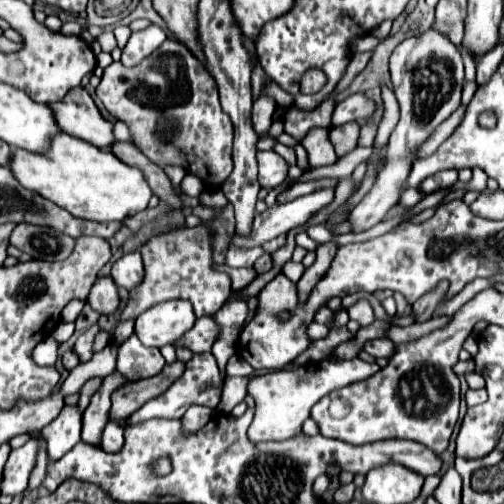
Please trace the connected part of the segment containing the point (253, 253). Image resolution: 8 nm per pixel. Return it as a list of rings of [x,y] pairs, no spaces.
[[[255,248],[255,250],[227,250],[227,258],[225,264],[233,266],[233,268],[253,268],[257,258],[263,256],[263,248]]]

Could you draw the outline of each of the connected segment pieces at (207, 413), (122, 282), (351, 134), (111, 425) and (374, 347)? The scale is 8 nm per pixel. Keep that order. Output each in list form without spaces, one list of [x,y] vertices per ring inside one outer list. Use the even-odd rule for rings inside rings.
[[[191,406],[185,412],[185,416],[183,416],[181,422],[183,422],[183,428],[187,432],[195,432],[195,430],[203,428],[211,420],[211,416],[213,416],[211,408],[207,408],[207,406]]]
[[[137,250],[121,256],[111,268],[111,278],[115,280],[117,286],[123,286],[127,290],[131,290],[131,286],[137,286],[143,280],[141,252]]]
[[[349,122],[343,126],[331,128],[331,142],[335,146],[337,156],[351,152],[357,146],[357,138],[359,138],[359,124],[357,122]]]
[[[107,422],[101,434],[101,448],[105,452],[117,452],[123,446],[123,428],[117,422]]]
[[[381,338],[381,340],[369,340],[365,342],[363,350],[367,354],[371,354],[373,358],[389,358],[395,354],[395,342],[391,342],[389,338]]]

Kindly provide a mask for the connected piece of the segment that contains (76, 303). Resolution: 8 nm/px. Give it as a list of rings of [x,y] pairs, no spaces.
[[[71,300],[71,302],[63,308],[61,318],[63,318],[65,322],[75,322],[75,318],[77,318],[77,316],[79,316],[79,312],[83,310],[83,306],[85,306],[85,302],[83,302],[83,300]]]

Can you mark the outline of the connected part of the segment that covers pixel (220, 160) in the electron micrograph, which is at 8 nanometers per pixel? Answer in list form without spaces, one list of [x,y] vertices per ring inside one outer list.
[[[165,40],[149,58],[135,68],[113,62],[105,68],[97,98],[105,108],[123,120],[139,150],[159,166],[175,164],[197,174],[205,186],[221,186],[233,170],[233,122],[219,104],[215,82],[199,58],[187,46]]]

